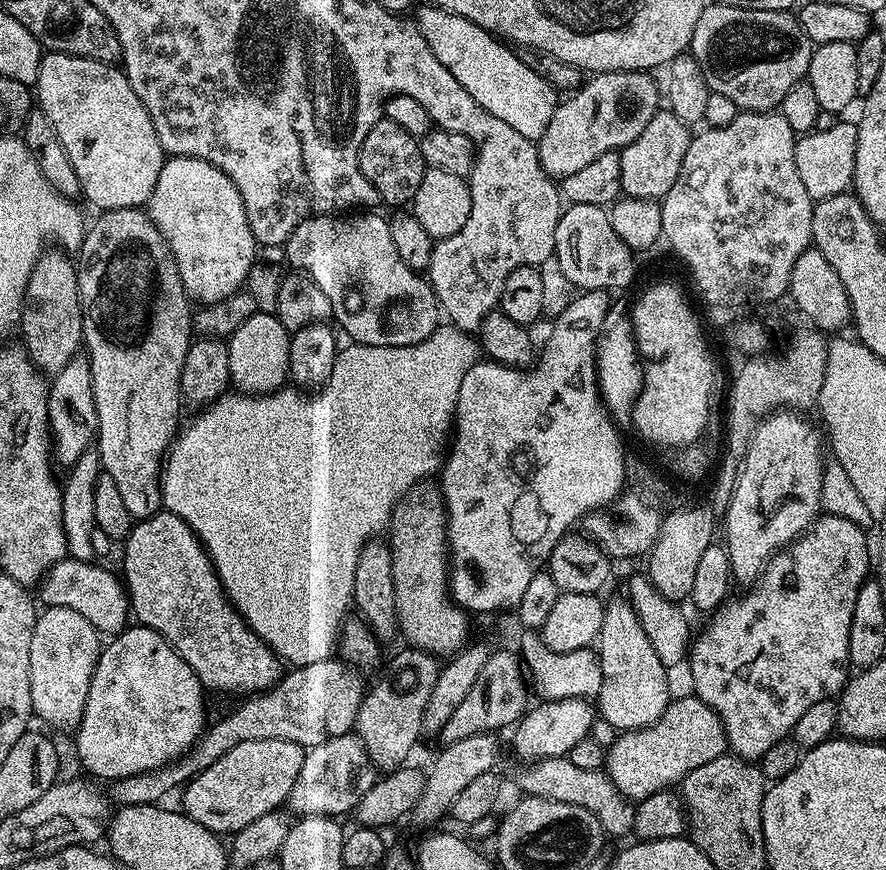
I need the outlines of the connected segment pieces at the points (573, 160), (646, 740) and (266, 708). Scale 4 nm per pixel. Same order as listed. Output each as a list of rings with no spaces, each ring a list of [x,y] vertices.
[[[647,71],[638,72],[601,72],[591,77],[589,84],[584,84],[569,100],[561,99],[557,103],[554,114],[536,144],[536,153],[544,171],[553,178],[563,178],[574,174],[574,170],[582,170],[594,158],[613,150],[625,148],[654,118],[661,107],[660,89],[656,87],[655,79]]]
[[[694,694],[681,695],[679,698],[673,699],[667,710],[652,724],[648,724],[644,728],[621,731],[613,743],[606,748],[604,768],[624,796],[633,802],[639,802],[644,796],[656,792],[659,788],[675,785],[683,780],[686,773],[694,770],[699,764],[705,764],[718,756],[723,756],[728,751],[724,723],[716,711],[710,706],[706,706],[706,702],[702,702]]]
[[[340,658],[322,662],[310,662],[291,669],[292,673],[281,675],[271,688],[259,694],[249,695],[229,716],[209,727],[196,741],[194,747],[182,756],[168,761],[154,771],[140,772],[118,780],[113,788],[121,803],[159,803],[168,792],[179,789],[206,770],[226,752],[238,746],[238,742],[250,742],[262,738],[290,740],[310,749],[335,736],[347,736],[356,723],[358,706],[364,700],[366,683],[351,663]]]

